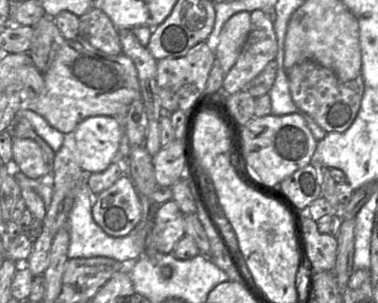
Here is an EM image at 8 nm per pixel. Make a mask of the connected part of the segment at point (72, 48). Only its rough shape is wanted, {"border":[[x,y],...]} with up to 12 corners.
{"border":[[64,41],[22,109],[64,135],[141,99],[133,61]]}

